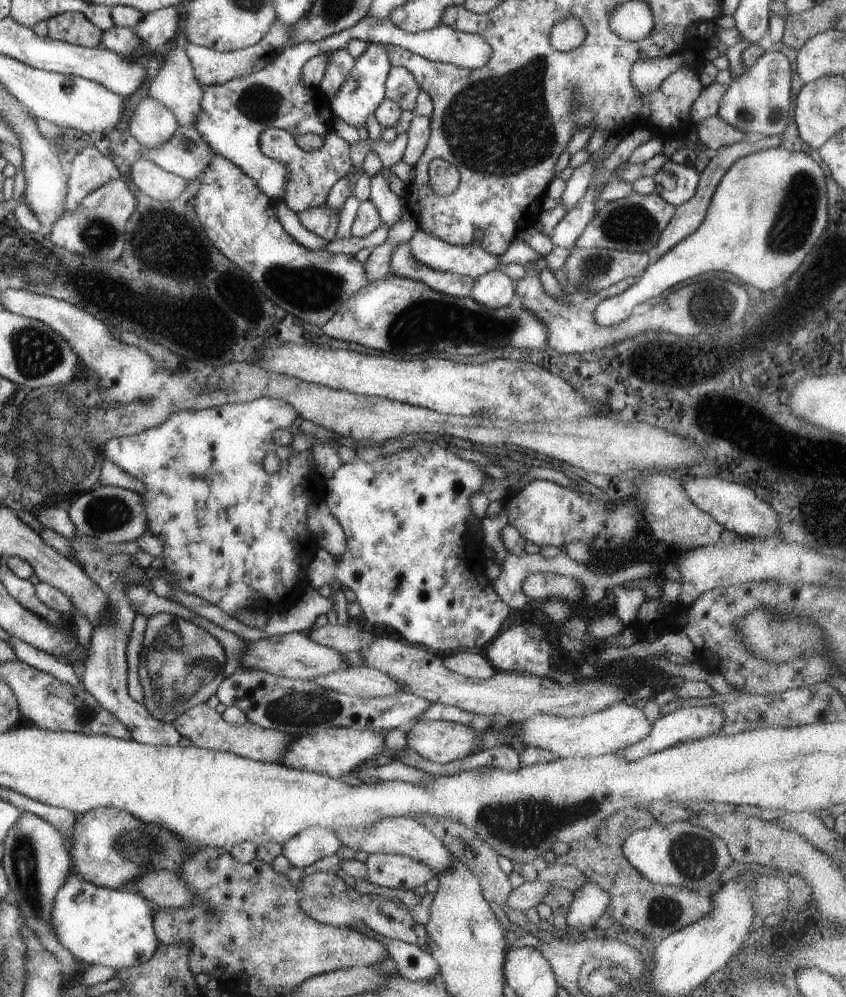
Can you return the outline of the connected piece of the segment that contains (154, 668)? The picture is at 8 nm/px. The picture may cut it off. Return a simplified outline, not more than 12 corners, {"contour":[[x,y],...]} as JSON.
{"contour":[[148,616],[137,663],[142,705],[172,723],[225,676],[217,638]]}

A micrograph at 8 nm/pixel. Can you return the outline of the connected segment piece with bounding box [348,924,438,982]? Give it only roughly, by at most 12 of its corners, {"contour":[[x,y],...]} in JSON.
{"contour":[[363,924],[349,929],[381,940],[403,980],[438,973],[435,959],[415,944],[391,940]]}

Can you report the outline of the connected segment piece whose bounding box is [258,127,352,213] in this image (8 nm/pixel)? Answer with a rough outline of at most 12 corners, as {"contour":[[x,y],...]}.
{"contour":[[329,129],[315,152],[286,130],[260,132],[261,152],[287,166],[284,203],[321,206],[351,168],[345,140]]}

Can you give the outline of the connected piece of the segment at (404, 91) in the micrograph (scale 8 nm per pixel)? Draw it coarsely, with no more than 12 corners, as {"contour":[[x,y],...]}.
{"contour":[[390,66],[384,98],[412,111],[419,86],[403,67]]}

